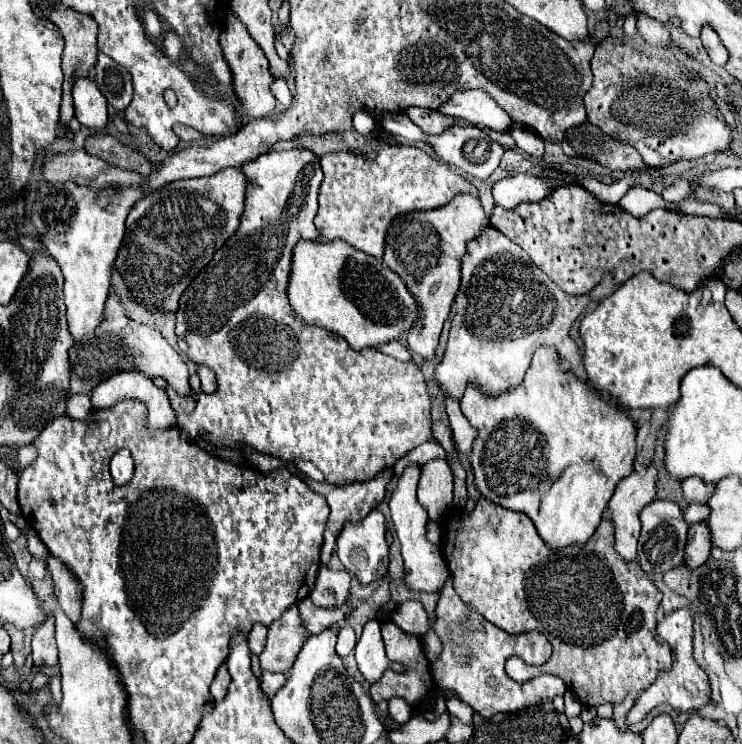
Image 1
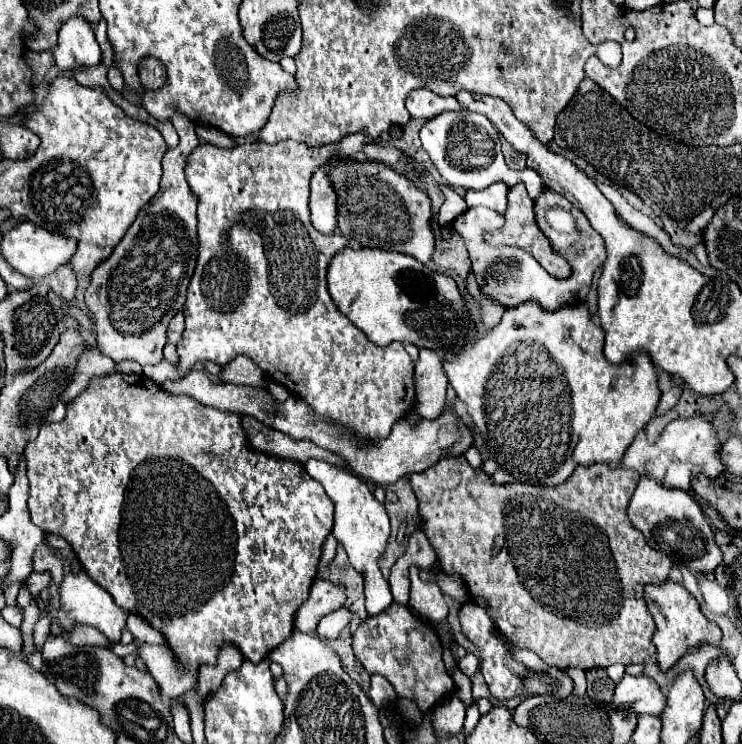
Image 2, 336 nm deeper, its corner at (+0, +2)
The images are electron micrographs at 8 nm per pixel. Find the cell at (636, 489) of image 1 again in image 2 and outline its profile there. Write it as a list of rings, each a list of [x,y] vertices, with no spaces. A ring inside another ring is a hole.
[[[691,416],[691,418],[679,418],[667,424],[663,434],[657,440],[657,446],[661,448],[661,454],[653,460],[647,462],[645,474],[655,478],[659,484],[665,488],[681,488],[687,490],[691,488],[691,476],[697,474],[707,474],[711,478],[717,478],[725,472],[723,460],[719,458],[719,440],[717,440],[717,430],[711,420],[705,416]]]

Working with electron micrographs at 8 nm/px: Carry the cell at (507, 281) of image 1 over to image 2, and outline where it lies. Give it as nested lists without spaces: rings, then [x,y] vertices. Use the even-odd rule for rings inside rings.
[[[545,188],[545,192],[535,200],[539,202],[539,212],[545,212],[545,208],[549,206],[561,206],[565,210],[569,210],[579,226],[579,232],[573,234],[563,234],[563,238],[569,238],[569,262],[571,262],[571,276],[569,278],[555,278],[551,276],[529,252],[523,252],[521,248],[497,248],[497,254],[493,254],[493,246],[485,244],[483,240],[483,232],[491,230],[491,228],[501,228],[503,218],[499,212],[489,210],[489,208],[469,208],[465,210],[461,216],[455,218],[453,228],[463,236],[465,246],[469,250],[469,258],[473,264],[473,272],[475,278],[479,282],[479,288],[483,294],[491,296],[493,300],[501,302],[507,308],[519,306],[523,302],[537,302],[541,308],[545,310],[555,310],[567,304],[581,304],[585,302],[587,292],[591,290],[591,280],[595,270],[605,262],[605,242],[603,238],[591,228],[587,216],[583,216],[583,212],[579,212],[579,208],[575,208],[565,196],[559,196],[559,192]]]

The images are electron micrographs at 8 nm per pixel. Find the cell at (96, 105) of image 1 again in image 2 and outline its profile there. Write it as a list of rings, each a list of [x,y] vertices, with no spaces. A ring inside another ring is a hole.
[[[83,16],[69,18],[59,30],[59,44],[51,50],[55,64],[69,72],[73,66],[101,64],[101,48],[95,40],[91,22]]]

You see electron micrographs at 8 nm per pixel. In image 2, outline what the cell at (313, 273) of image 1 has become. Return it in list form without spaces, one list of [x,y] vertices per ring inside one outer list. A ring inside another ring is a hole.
[[[345,248],[331,260],[327,270],[327,282],[329,292],[339,310],[359,330],[363,330],[371,342],[379,346],[387,346],[397,340],[403,344],[415,344],[417,348],[435,350],[439,354],[457,354],[461,348],[465,348],[477,338],[477,326],[469,316],[467,302],[463,300],[457,282],[447,274],[433,272],[431,268],[427,268],[425,264],[407,254],[379,248]]]

